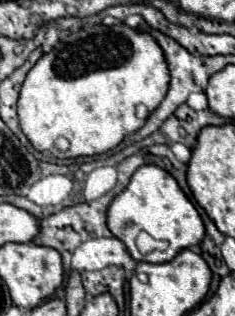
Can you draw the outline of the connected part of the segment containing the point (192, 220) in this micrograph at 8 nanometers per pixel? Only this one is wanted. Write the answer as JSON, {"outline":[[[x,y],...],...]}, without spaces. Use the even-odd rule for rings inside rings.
{"outline":[[[145,164],[145,166],[137,168],[137,172],[131,176],[127,188],[119,196],[115,196],[115,200],[111,202],[111,206],[107,210],[107,226],[109,226],[111,234],[127,246],[129,254],[135,260],[155,262],[155,264],[169,262],[171,258],[175,258],[177,252],[199,244],[205,236],[203,220],[201,220],[199,212],[195,210],[195,206],[191,204],[191,200],[183,194],[177,180],[155,164]],[[141,230],[149,232],[157,240],[167,240],[169,248],[165,252],[141,254],[135,246],[135,240]]]}

